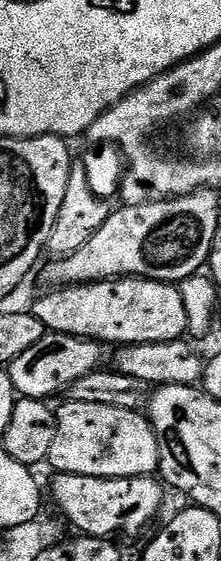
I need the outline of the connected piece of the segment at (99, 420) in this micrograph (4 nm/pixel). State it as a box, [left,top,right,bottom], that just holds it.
[47,399,159,477]

